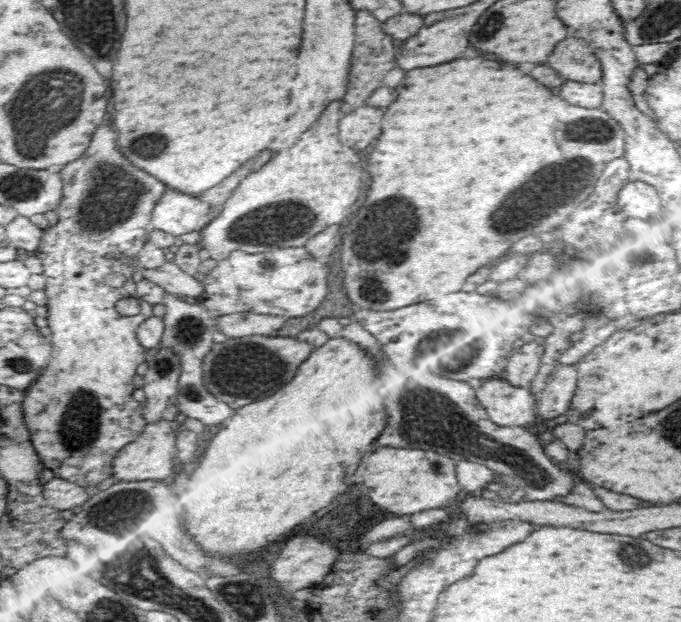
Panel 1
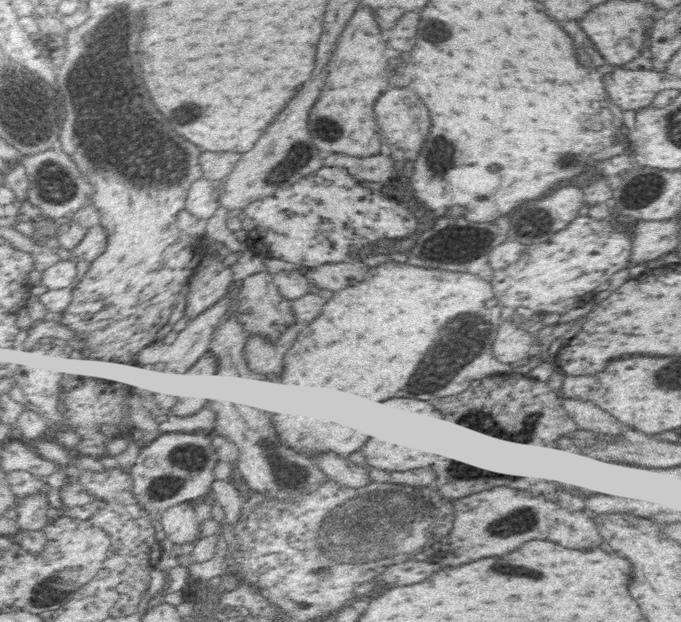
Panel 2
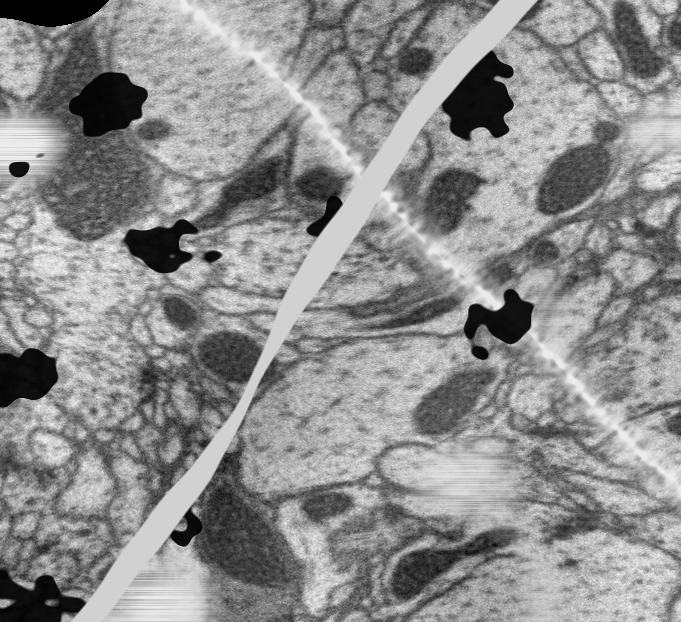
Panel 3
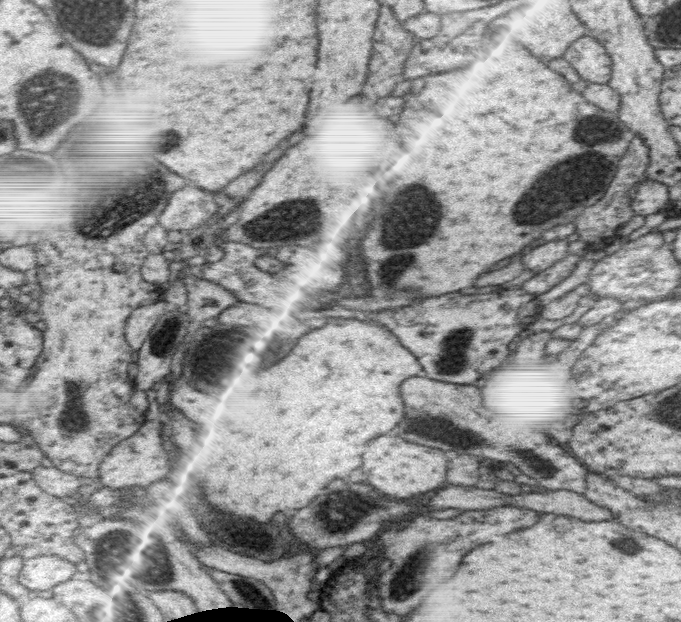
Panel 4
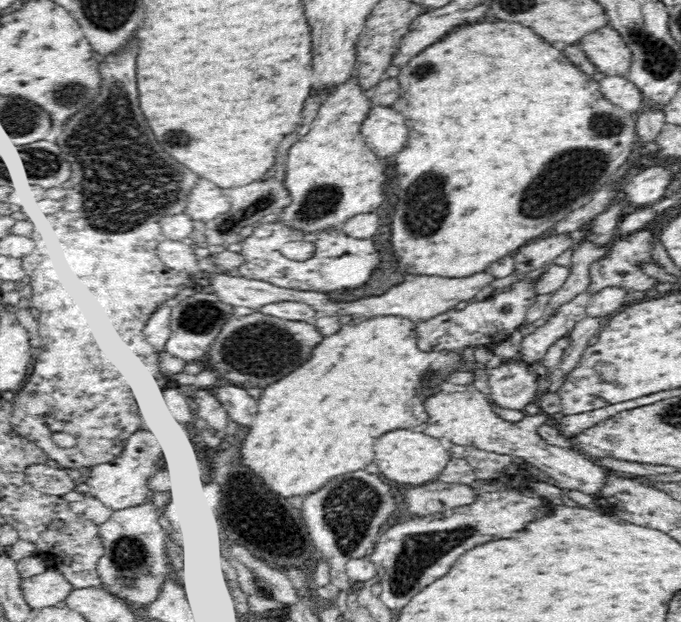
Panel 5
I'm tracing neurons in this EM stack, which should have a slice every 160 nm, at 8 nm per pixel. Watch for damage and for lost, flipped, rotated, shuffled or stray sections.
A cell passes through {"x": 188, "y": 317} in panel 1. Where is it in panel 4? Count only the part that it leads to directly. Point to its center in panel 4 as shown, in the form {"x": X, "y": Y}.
{"x": 198, "y": 407}

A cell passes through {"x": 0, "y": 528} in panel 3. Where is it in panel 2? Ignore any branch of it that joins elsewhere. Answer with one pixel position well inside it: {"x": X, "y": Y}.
{"x": 32, "y": 513}

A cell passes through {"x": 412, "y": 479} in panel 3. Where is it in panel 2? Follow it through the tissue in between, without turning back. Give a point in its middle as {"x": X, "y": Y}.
{"x": 392, "y": 450}

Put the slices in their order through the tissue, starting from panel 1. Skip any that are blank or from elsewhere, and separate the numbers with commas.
1, 4, 5, 3, 2

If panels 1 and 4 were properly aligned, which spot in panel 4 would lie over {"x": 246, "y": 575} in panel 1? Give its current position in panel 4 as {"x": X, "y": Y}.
{"x": 257, "y": 571}

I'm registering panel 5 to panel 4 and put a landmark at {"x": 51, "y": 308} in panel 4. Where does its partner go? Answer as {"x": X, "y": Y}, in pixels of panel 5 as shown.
{"x": 43, "y": 298}

